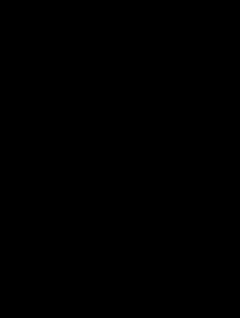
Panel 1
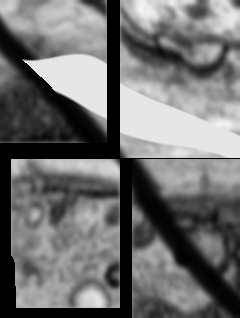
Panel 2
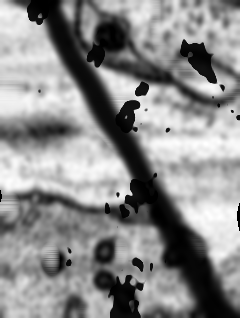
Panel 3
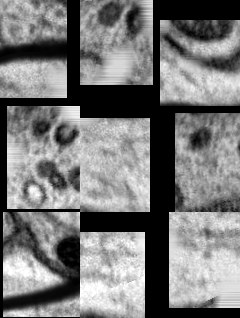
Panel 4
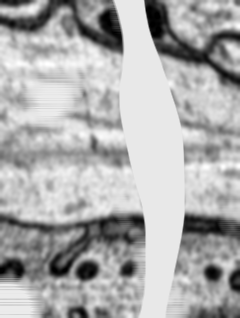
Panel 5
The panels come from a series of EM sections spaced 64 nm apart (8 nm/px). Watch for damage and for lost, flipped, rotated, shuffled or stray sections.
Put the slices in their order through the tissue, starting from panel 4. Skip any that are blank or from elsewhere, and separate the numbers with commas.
4, 5, 3, 2

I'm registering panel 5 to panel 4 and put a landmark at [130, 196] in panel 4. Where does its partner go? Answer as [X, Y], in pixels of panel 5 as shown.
[37, 202]

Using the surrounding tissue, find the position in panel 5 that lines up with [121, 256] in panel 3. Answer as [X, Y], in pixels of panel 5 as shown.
[76, 269]

